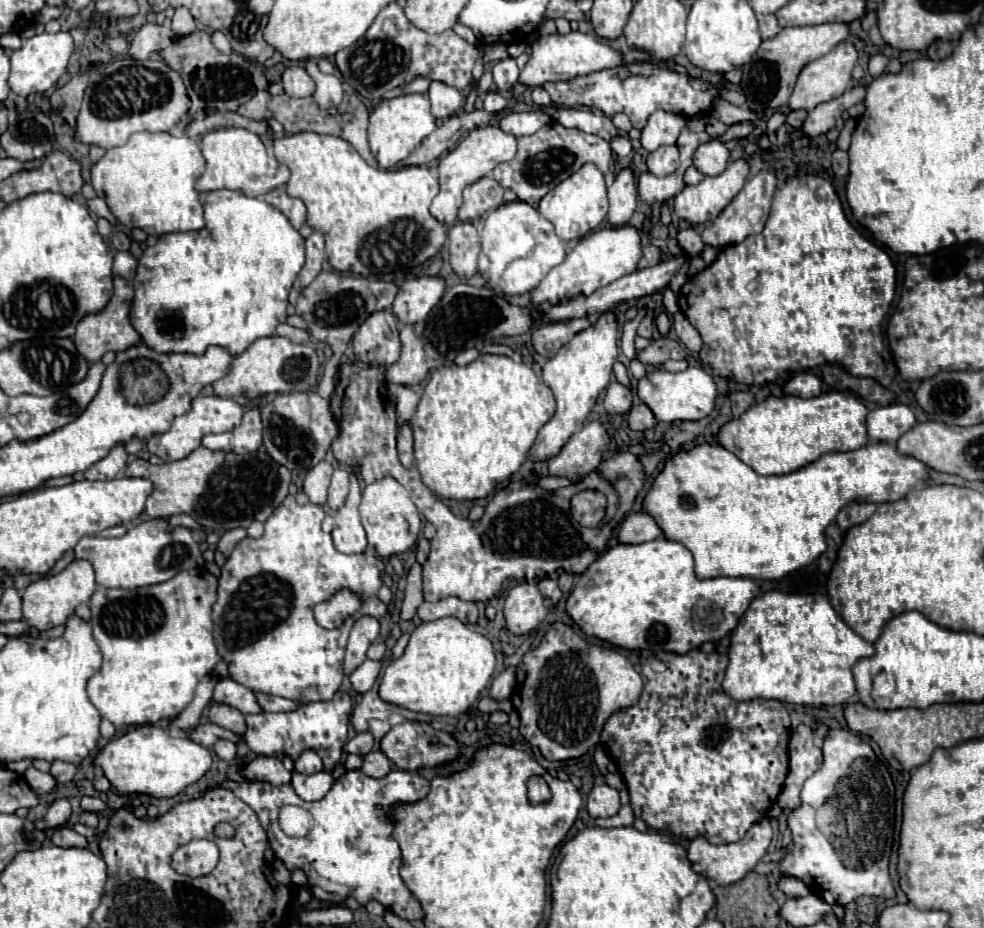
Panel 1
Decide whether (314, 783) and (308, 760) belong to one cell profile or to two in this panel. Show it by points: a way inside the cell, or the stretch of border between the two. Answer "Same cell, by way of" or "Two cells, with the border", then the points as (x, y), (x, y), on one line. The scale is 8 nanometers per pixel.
Two cells, with the border (295, 771), (300, 772), (301, 774), (309, 775), (316, 774), (317, 772), (321, 772), (321, 770), (324, 769)

